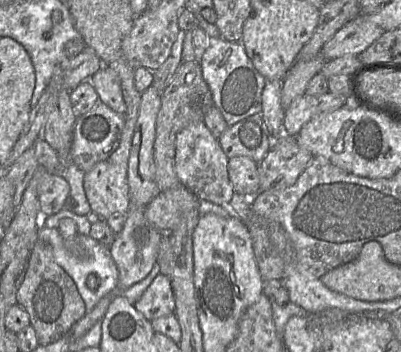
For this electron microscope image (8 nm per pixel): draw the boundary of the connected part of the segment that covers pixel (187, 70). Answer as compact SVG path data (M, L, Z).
M199 58L189 62L183 61L161 94L161 107L156 119L154 165L156 183L161 192L179 183L175 170L177 134L190 125L204 121L206 112L212 106L215 106L213 96L203 78Z

